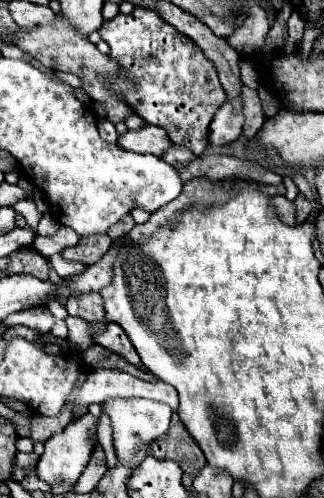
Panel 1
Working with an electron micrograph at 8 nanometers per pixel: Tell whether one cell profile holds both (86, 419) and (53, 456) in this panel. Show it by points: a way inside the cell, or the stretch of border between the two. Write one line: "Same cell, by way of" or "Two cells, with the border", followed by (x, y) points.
Same cell, by way of (69, 457)

